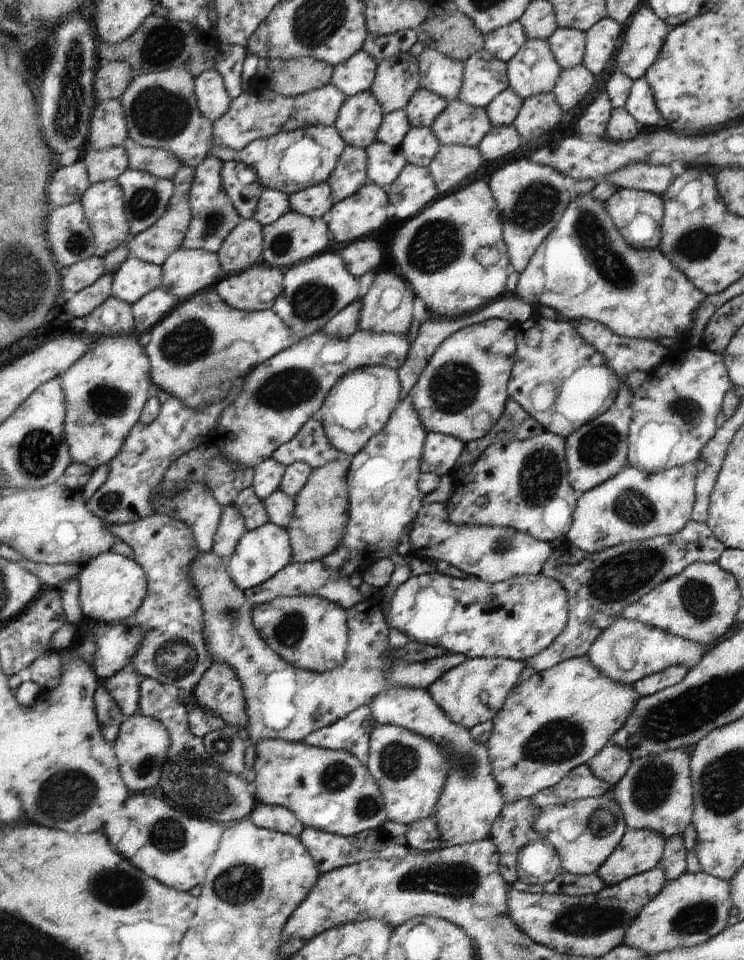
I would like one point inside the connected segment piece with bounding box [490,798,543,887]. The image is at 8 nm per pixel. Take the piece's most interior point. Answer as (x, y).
(512, 830)

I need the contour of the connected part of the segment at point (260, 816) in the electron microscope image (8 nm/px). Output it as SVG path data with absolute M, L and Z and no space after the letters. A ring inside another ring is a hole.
M257 804L248 818L254 826L299 838L305 826L287 808L280 805Z

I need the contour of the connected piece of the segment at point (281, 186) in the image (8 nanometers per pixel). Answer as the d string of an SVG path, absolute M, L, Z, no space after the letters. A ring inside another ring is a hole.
M335 125L307 126L274 134L274 136L266 136L266 138L258 138L250 142L244 150L230 150L230 148L214 143L212 150L208 152L208 157L214 156L223 163L226 161L244 162L256 171L258 180L264 188L290 195L314 184L327 182L346 145Z

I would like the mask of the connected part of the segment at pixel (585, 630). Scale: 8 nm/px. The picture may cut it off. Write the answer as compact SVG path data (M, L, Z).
M692 520L676 534L660 535L642 542L626 542L597 553L584 552L567 540L561 541L553 548L541 573L560 582L568 592L568 622L549 648L528 658L524 664L542 672L564 660L586 656L594 640L618 619L626 606L638 602L661 582L678 576L694 562L715 563L724 549L724 544L705 522Z

